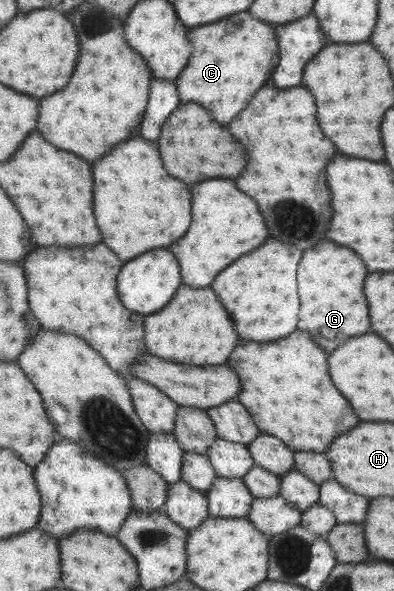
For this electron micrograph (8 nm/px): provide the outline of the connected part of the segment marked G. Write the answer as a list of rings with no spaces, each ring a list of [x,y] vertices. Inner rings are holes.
[[[326,240],[306,250],[302,266],[298,266],[298,282],[302,282],[302,326],[298,330],[314,334],[314,342],[322,342],[330,352],[346,338],[364,334],[370,328],[368,304],[362,292],[366,276],[360,256],[344,246]]]

